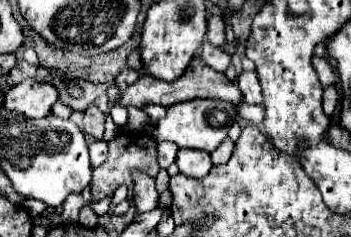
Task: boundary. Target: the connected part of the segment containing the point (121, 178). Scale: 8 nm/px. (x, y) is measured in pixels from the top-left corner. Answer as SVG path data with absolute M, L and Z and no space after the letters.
M123 132L113 142L109 142L107 160L99 168L93 168L93 180L91 180L93 198L101 200L105 196L113 196L113 192L121 184L127 184L129 188L133 188L133 180L131 180L131 170L133 168L137 168L137 170L141 170L141 172L145 172L149 176L157 176L157 172L159 172L159 166L157 166L157 144L147 134Z

